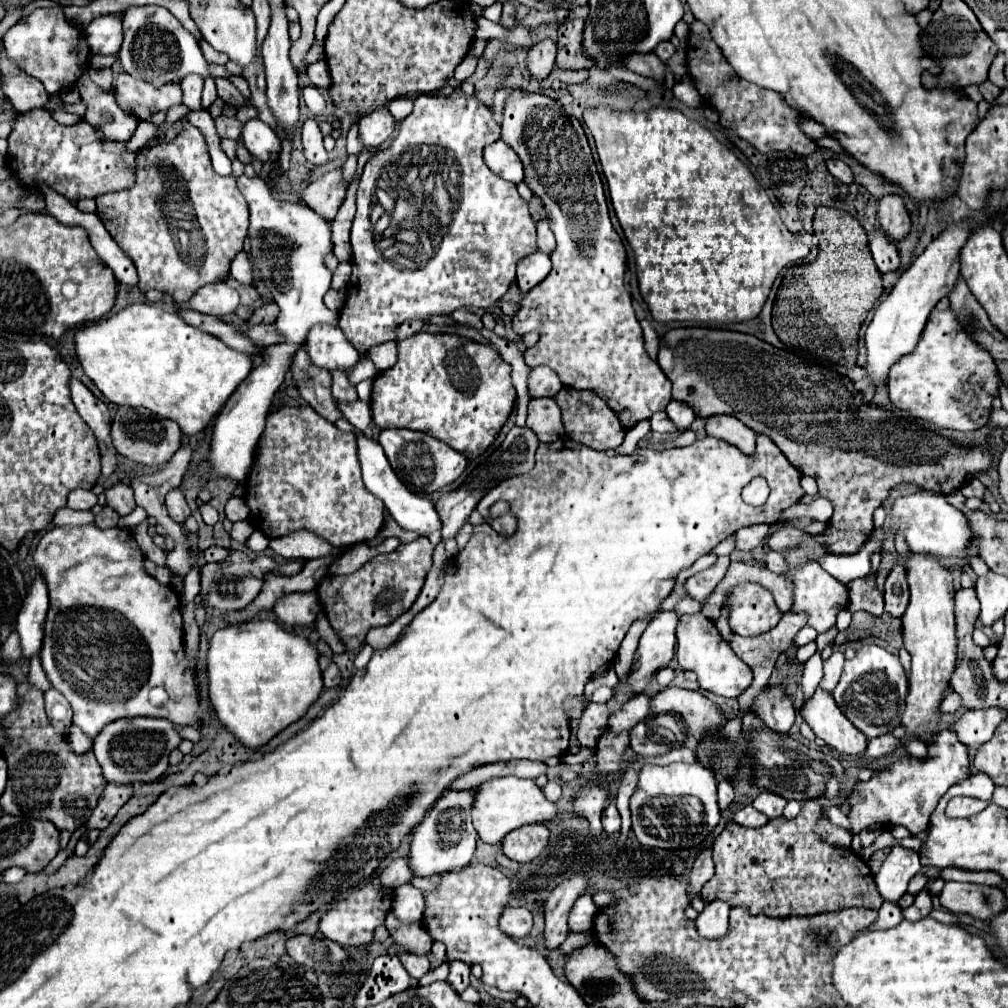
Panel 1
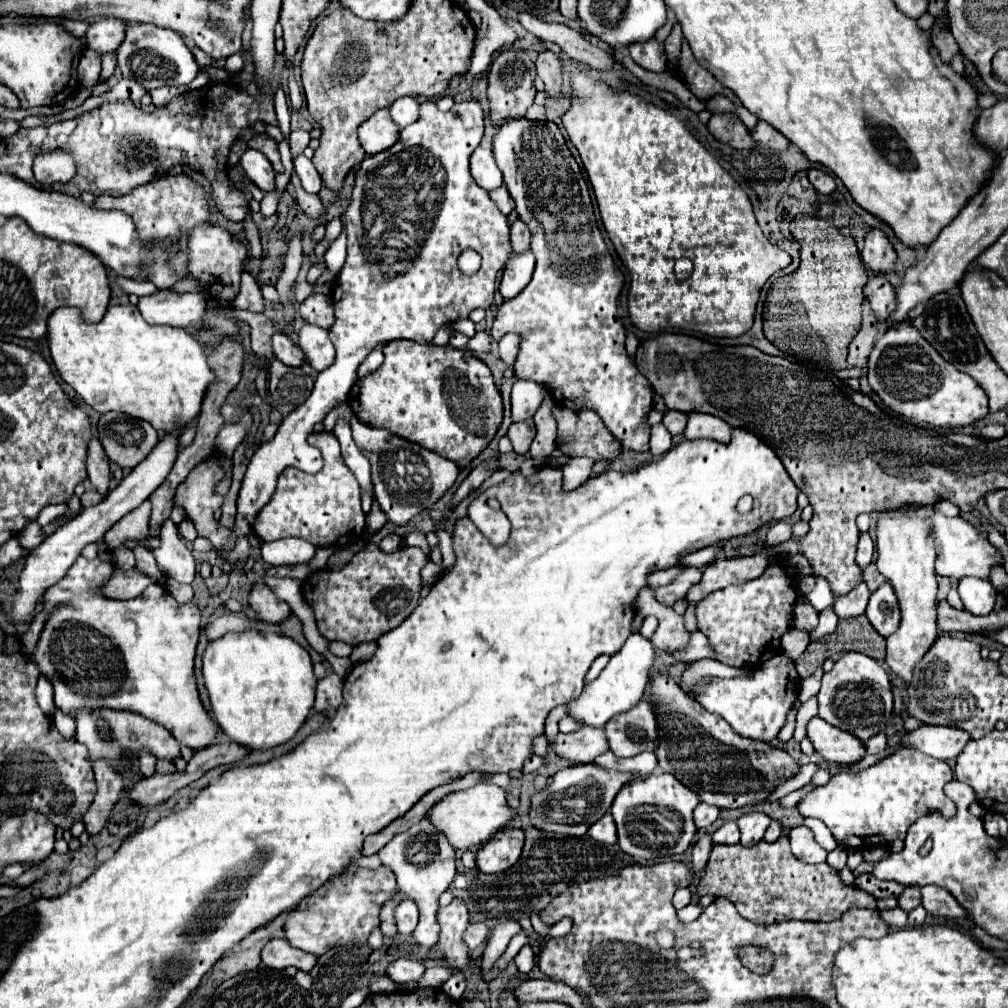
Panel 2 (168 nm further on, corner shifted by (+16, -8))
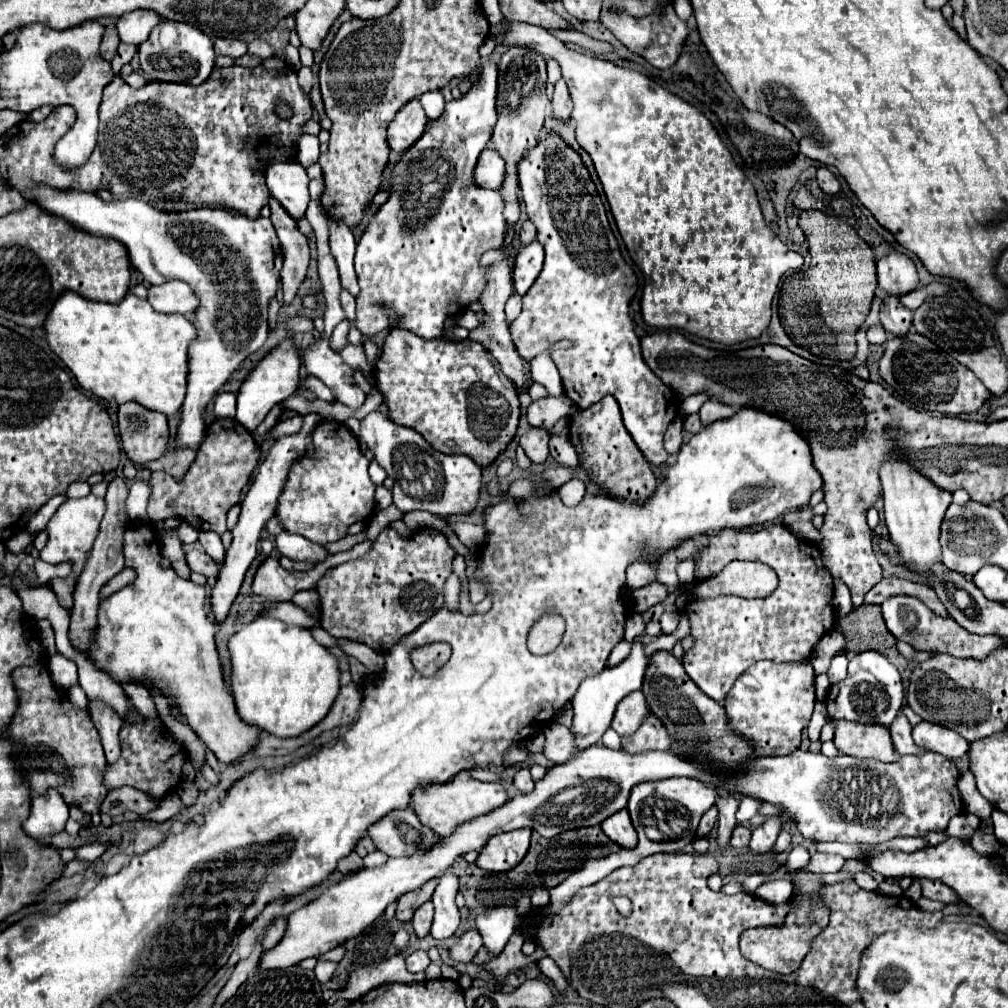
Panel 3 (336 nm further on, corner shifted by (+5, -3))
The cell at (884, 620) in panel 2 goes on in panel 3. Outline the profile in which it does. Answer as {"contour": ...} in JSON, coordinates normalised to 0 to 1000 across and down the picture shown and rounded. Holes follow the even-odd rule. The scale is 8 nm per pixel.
{"contour":[[[886,591],[880,593],[876,599],[876,613],[882,623],[882,627],[896,637],[902,637],[910,645],[924,645],[924,647],[939,647],[945,651],[961,651],[975,655],[985,643],[995,641],[997,637],[991,631],[969,631],[961,629],[957,623],[953,623],[943,613],[934,613],[928,607],[924,607],[914,595],[908,595],[906,591]]]}

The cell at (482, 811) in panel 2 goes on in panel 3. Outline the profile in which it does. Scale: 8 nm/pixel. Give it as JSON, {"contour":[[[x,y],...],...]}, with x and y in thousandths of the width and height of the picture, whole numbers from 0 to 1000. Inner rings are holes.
{"contour":[[[455,766],[449,774],[438,778],[438,780],[428,780],[428,782],[410,786],[412,808],[416,810],[416,813],[422,819],[430,821],[439,831],[447,829],[447,825],[451,825],[451,821],[455,817],[461,817],[473,810],[481,810],[481,808],[489,806],[491,802],[497,802],[503,796],[505,796],[505,790],[503,790],[503,784],[499,782],[499,778],[475,776],[475,774],[467,772],[465,766]]]}

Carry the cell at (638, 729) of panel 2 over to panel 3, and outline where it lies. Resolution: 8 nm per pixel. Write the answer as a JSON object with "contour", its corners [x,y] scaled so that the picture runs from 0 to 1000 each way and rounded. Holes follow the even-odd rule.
{"contour":[[[628,687],[626,690],[622,690],[620,694],[614,696],[614,702],[606,716],[606,722],[616,732],[626,732],[644,708],[646,708],[646,704],[642,702],[638,687]]]}

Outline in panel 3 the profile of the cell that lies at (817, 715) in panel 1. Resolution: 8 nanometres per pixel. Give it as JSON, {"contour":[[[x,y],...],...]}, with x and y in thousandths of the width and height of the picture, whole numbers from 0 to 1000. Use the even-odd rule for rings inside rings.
{"contour":[[[830,714],[826,736],[832,748],[840,748],[848,752],[866,752],[872,756],[888,756],[892,752],[884,736],[882,722],[872,718]]]}

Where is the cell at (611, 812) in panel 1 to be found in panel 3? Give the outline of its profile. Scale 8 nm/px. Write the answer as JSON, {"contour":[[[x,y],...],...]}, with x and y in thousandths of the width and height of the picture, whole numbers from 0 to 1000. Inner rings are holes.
{"contour":[[[620,802],[614,804],[614,806],[610,806],[602,813],[598,813],[596,821],[598,821],[598,825],[610,837],[614,837],[618,841],[628,841],[632,837],[632,825],[630,825],[630,821],[626,817],[626,812],[624,812],[624,806]]]}

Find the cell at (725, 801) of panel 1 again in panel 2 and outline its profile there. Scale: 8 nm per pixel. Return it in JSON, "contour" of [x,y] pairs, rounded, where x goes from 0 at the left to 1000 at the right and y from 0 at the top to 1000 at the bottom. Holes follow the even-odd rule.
{"contour":[[[694,797],[690,803],[688,803],[688,818],[692,822],[700,822],[702,818],[706,818],[714,809],[714,803],[706,801],[706,799],[700,799],[700,797]]]}

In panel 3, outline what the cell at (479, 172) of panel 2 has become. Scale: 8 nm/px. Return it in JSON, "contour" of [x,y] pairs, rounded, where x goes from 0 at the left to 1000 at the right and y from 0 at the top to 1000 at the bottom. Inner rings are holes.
{"contour":[[[481,147],[471,165],[471,181],[479,187],[495,188],[499,179],[501,179],[499,157],[489,147]]]}

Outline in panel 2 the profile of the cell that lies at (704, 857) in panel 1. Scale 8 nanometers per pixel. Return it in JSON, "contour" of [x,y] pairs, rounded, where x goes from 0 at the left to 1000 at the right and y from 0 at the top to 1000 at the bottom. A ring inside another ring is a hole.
{"contour":[[[704,828],[694,830],[692,836],[688,838],[688,842],[687,842],[687,862],[688,862],[690,866],[700,860],[702,848],[704,848],[704,844],[706,844],[706,838],[708,838],[708,834],[706,834]]]}

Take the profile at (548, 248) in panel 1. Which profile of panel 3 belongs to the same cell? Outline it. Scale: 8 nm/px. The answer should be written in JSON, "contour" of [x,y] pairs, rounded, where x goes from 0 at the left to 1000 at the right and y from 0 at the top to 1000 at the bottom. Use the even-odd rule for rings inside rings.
{"contour":[[[521,218],[519,224],[517,224],[517,230],[515,230],[517,242],[527,242],[531,236],[533,236],[533,228],[531,228],[529,220],[527,218]]]}

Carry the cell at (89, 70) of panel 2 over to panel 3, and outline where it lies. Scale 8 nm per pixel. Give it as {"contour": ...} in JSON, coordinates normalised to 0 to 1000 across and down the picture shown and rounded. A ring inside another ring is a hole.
{"contour":[[[108,22],[108,24],[106,24],[106,30],[104,30],[104,34],[102,34],[102,40],[100,40],[100,48],[98,48],[98,54],[102,56],[102,60],[110,62],[112,56],[116,54],[116,46],[118,46],[118,36],[116,36],[114,24]]]}

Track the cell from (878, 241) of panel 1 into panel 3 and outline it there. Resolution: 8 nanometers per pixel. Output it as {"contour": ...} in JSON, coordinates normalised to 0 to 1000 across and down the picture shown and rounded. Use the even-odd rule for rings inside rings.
{"contour":[[[878,294],[874,302],[874,321],[876,325],[886,333],[900,331],[900,325],[904,325],[906,308],[898,306],[892,298],[892,294]]]}

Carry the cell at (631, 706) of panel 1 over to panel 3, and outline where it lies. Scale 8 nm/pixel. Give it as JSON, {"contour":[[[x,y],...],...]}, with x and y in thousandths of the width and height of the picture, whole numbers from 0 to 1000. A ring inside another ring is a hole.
{"contour":[[[549,716],[541,722],[541,732],[539,748],[551,758],[559,758],[574,748],[574,742],[570,742],[570,728],[555,716]]]}

